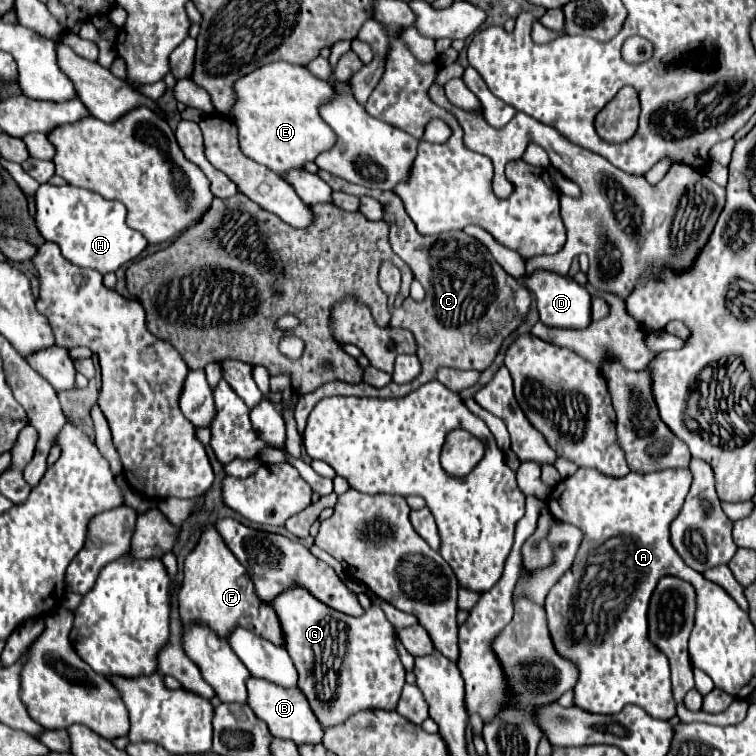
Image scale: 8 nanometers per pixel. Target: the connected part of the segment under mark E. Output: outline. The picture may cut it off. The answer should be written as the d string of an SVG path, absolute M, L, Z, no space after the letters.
M272 62L268 66L262 66L236 82L236 96L238 100L230 112L230 118L240 130L238 140L242 152L258 164L264 164L278 176L284 176L290 170L302 170L306 162L314 162L318 154L330 150L336 144L334 130L320 118L320 106L326 100L332 100L336 96L336 90L328 80L316 78L302 66L294 66L288 62Z

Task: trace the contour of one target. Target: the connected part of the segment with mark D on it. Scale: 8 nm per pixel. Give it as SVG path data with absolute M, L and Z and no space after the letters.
M534 272L532 276L524 276L524 284L530 292L536 294L540 320L552 328L568 328L568 330L584 330L592 322L592 296L590 292L574 282L568 276L560 276L554 272Z

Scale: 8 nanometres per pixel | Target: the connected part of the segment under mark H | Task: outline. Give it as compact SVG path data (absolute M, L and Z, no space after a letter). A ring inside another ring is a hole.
M40 184L36 190L36 226L40 234L56 242L62 254L84 268L94 268L102 274L116 272L128 260L134 260L144 248L146 240L140 232L126 226L126 208L120 202L104 200L100 194L76 186Z

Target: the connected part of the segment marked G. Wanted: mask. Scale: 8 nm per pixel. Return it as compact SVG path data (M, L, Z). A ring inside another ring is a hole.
M292 586L284 590L284 594L278 594L274 600L276 614L280 618L280 624L284 626L284 640L286 650L298 670L298 688L306 694L316 718L324 728L330 728L332 724L344 722L348 716L362 708L384 708L394 710L396 702L400 698L402 686L404 686L404 666L396 654L394 648L394 626L386 620L380 606L372 604L368 612L364 612L360 618L342 614L338 610L330 610L324 606L318 598L312 598L304 586ZM330 676L336 678L336 688L330 694Z

